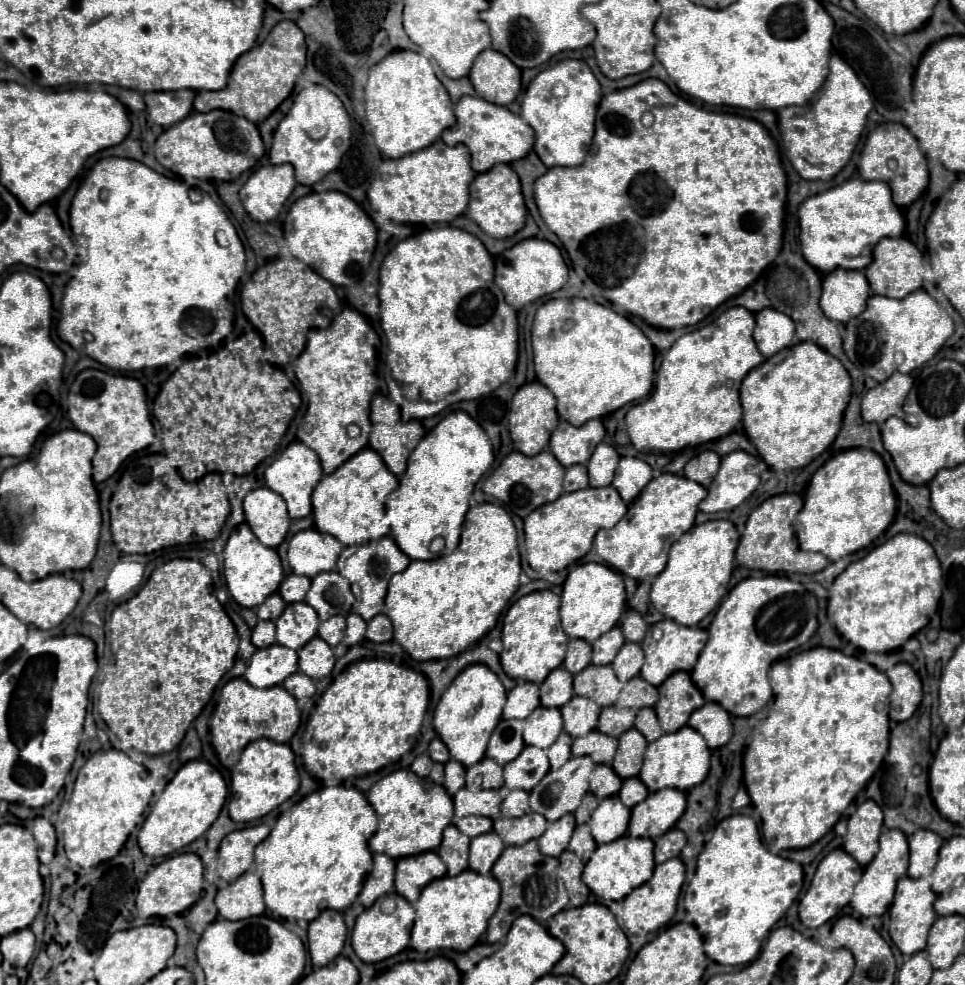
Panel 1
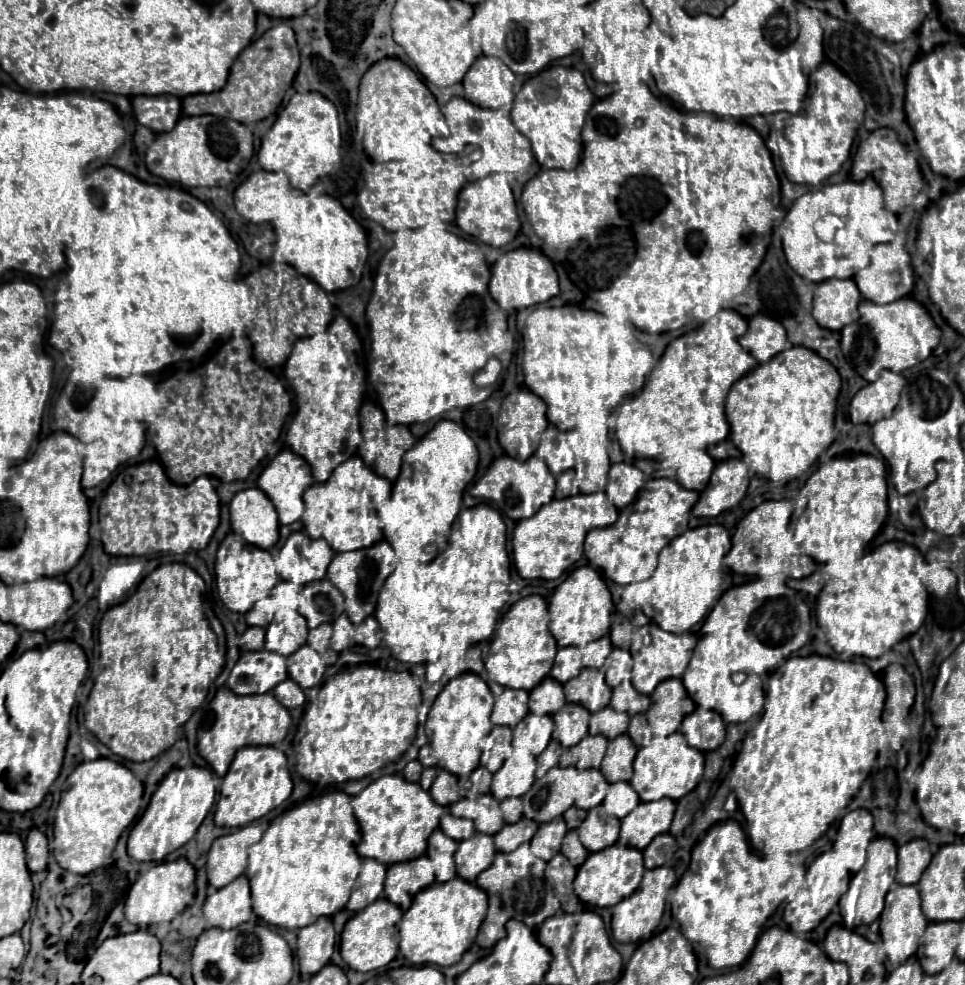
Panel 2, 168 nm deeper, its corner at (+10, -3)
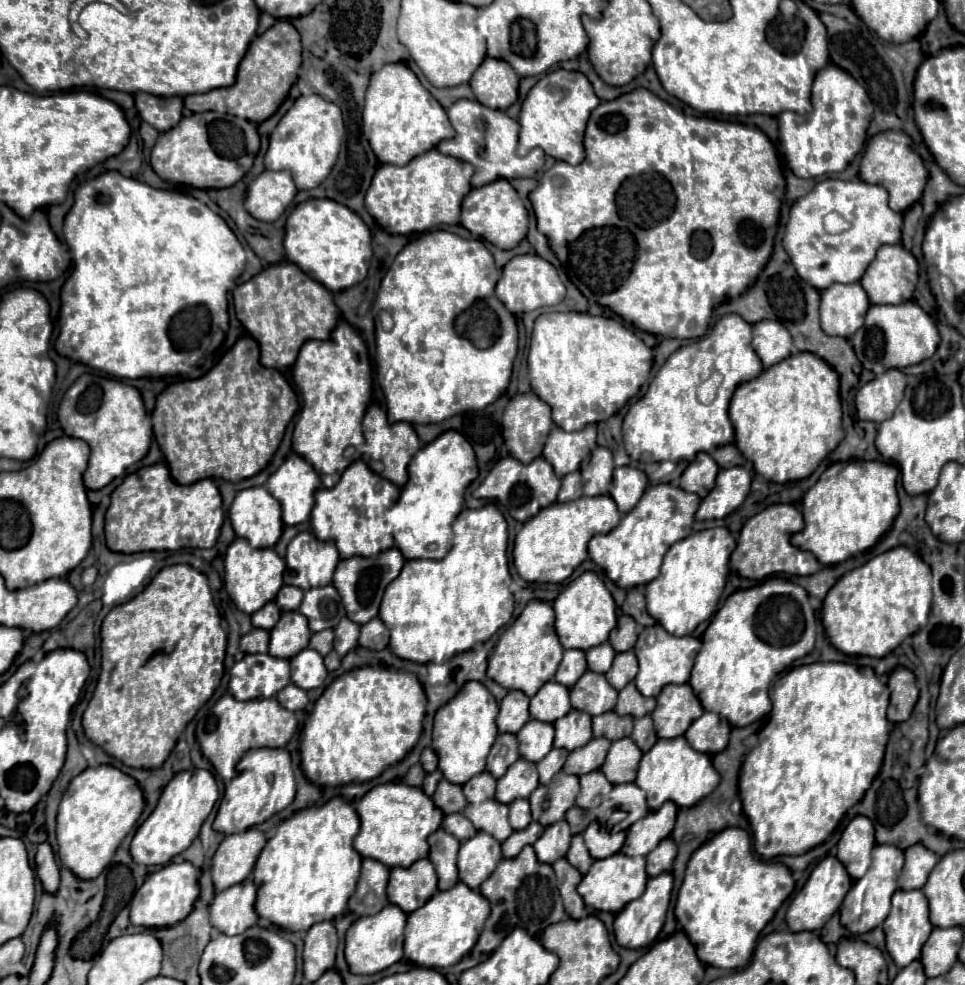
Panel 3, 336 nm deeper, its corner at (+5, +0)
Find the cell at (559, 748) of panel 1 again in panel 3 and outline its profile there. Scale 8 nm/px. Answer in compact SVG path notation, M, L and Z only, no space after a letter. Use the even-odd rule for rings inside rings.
M553 748L541 762L537 762L537 770L539 770L539 782L541 784L549 784L549 780L563 768L565 760L567 760L567 750L563 748Z

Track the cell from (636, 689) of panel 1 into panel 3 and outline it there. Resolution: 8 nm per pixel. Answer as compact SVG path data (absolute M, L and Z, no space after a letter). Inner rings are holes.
M627 684L619 692L619 702L615 706L615 712L619 716L641 718L645 714L651 714L653 708L655 708L655 698L645 698L645 696L639 694L639 690L635 688L635 684Z

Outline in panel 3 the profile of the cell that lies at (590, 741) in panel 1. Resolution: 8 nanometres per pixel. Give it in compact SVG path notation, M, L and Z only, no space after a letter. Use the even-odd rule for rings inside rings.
M593 738L589 744L585 744L581 748L575 748L569 754L569 758L567 758L565 766L563 766L563 772L583 776L583 774L589 774L593 770L599 770L601 764L605 762L609 746L611 746L609 740Z

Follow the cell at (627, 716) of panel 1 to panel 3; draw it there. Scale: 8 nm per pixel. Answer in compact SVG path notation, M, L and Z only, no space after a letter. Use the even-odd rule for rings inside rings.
M605 712L605 714L593 718L593 736L595 738L605 736L607 740L613 742L613 740L621 740L625 736L631 736L631 730L633 730L633 718L631 716L617 716L615 712Z

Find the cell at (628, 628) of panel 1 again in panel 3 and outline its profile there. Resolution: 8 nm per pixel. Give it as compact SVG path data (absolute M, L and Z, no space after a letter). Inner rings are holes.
M619 616L617 628L609 636L609 644L613 644L615 652L627 652L637 642L637 624L631 616Z

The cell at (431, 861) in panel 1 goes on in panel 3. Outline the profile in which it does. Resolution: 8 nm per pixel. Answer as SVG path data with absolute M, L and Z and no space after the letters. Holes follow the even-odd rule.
M427 858L417 860L411 868L391 868L387 898L405 914L421 908L421 904L425 904L425 900L429 900L429 896L433 896L435 892L437 874Z

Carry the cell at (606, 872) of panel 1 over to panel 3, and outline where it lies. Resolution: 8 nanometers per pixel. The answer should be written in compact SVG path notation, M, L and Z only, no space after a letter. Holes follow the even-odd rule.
M619 852L605 860L595 860L591 870L583 876L577 890L583 898L583 902L587 906L591 906L593 910L617 914L617 912L621 912L621 908L625 908L625 904L629 904L629 900L635 900L637 896L641 896L641 892L645 890L645 884L647 884L645 858L643 856L633 858L633 856L625 856Z

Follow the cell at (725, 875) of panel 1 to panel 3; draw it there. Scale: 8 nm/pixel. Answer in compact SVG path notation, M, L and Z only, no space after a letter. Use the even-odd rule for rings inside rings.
M725 828L709 842L705 842L697 852L693 852L679 894L675 902L674 914L689 942L697 948L697 956L703 964L715 968L743 968L749 964L753 956L753 948L765 924L775 916L777 908L789 898L793 892L793 878L785 864L779 862L765 862L755 858L752 838L748 831L741 828Z

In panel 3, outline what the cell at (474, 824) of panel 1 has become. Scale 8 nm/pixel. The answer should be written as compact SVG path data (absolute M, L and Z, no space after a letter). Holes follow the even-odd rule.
M449 814L449 816L445 816L443 818L443 828L451 836L455 836L459 842L469 840L469 836L477 834L477 830L473 828L473 824L463 814Z

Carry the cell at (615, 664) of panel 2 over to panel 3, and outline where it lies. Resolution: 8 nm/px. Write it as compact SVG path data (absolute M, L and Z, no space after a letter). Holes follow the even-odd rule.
M631 650L617 654L611 670L605 674L609 684L613 684L613 688L617 688L617 690L621 690L621 688L625 688L625 684L633 682L635 676L637 676L637 658Z

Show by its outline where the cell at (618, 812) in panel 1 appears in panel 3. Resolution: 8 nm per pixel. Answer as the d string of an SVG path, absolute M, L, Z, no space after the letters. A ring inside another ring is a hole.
M591 822L587 826L587 830L583 832L585 838L585 846L589 850L589 854L595 860L603 860L605 856L613 856L621 850L623 842L625 842L625 832L605 832L603 826L599 826L597 822Z

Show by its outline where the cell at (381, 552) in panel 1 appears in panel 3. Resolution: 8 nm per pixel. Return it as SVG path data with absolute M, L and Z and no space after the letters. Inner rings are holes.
M389 548L373 558L353 556L353 558L341 560L333 574L333 586L337 588L337 592L341 592L341 600L347 610L347 618L357 624L365 624L371 618L375 618L387 584L399 576L403 564L405 564L405 558L401 556L401 552L397 548Z

